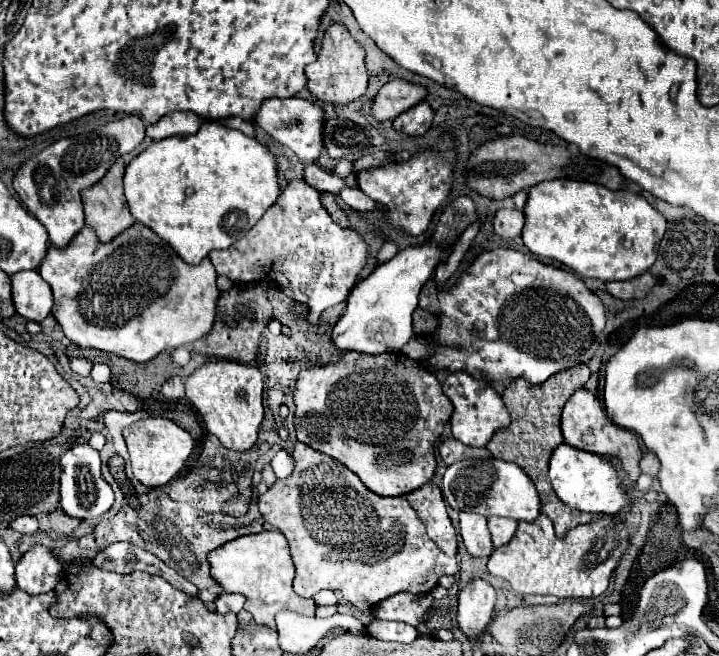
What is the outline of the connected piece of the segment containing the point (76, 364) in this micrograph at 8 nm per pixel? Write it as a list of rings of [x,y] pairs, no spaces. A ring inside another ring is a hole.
[[[72,359],[70,361],[70,367],[76,375],[82,375],[82,377],[88,377],[90,371],[92,371],[92,361],[88,359]]]

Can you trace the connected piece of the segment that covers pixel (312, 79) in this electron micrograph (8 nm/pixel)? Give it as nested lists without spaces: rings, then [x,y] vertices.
[[[330,25],[322,39],[322,49],[318,53],[318,59],[310,65],[306,65],[306,77],[308,77],[308,89],[310,93],[326,103],[332,105],[344,105],[364,95],[368,85],[368,75],[364,67],[364,49],[354,41],[350,31],[342,25]]]

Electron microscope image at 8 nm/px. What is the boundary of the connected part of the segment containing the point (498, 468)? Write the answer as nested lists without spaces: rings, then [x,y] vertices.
[[[496,457],[488,459],[468,459],[450,465],[444,473],[442,495],[448,505],[456,511],[476,511],[484,517],[510,517],[514,521],[532,523],[540,515],[540,499],[536,487],[528,475],[516,463],[500,461]]]

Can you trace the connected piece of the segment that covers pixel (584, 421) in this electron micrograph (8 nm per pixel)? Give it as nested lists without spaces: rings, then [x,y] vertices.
[[[578,389],[564,405],[562,409],[562,423],[560,423],[560,429],[562,429],[562,437],[564,437],[564,443],[574,447],[574,449],[580,449],[580,451],[588,451],[588,453],[594,453],[594,455],[600,455],[600,457],[616,457],[624,469],[624,473],[628,475],[630,481],[636,481],[638,475],[640,475],[640,457],[642,457],[642,447],[640,447],[640,441],[638,441],[638,435],[612,423],[606,415],[606,409],[604,405],[600,403],[600,399],[588,391],[588,389]]]

